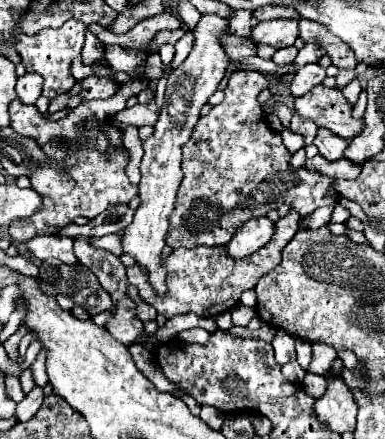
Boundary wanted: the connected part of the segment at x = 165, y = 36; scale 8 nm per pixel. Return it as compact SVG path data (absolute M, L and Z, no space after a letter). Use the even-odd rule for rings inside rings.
M180 27L180 29L176 29L176 31L160 31L158 33L158 37L154 39L154 45L162 45L162 43L176 43L178 39L182 39L186 35L186 29L184 27Z

